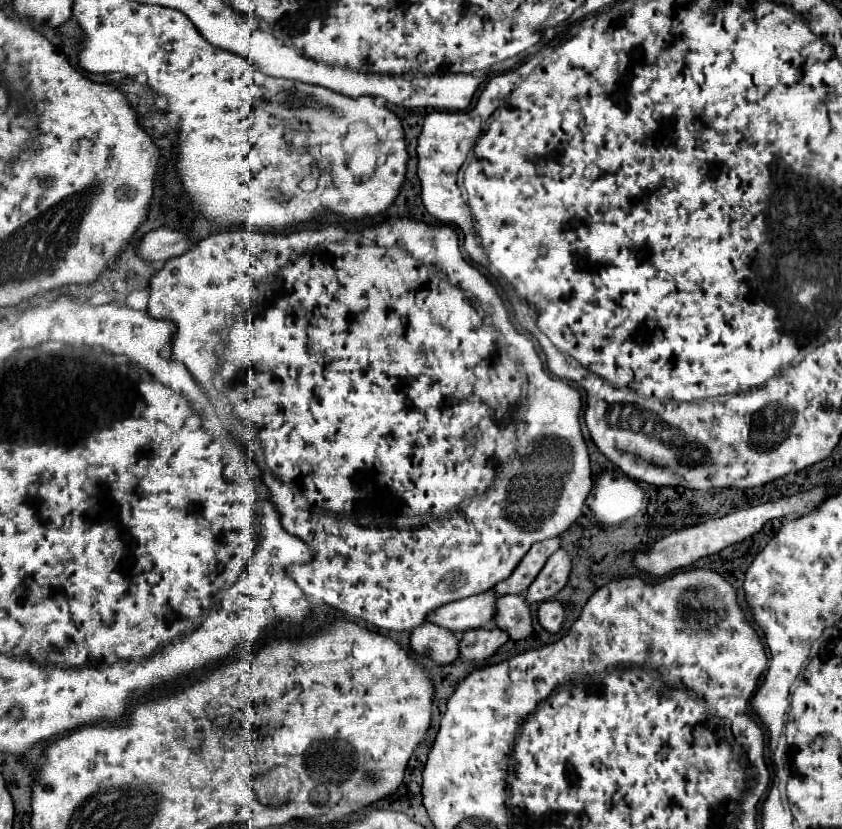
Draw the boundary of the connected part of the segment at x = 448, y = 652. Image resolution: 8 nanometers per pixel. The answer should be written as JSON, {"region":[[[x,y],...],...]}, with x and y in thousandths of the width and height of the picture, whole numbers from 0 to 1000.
{"region":[[[507,750],[490,760],[488,782],[498,789],[507,789],[521,801],[533,801],[545,794],[545,772],[548,767],[543,762]]]}

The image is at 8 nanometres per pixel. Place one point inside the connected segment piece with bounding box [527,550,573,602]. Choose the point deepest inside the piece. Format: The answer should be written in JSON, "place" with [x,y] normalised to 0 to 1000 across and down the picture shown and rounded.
{"place":[657,696]}

